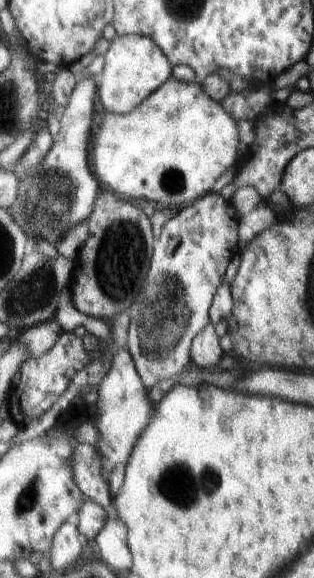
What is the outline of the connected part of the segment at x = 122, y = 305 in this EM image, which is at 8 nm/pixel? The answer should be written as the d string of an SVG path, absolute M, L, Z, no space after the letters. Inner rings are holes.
M107 188L97 194L87 220L89 236L73 264L70 278L72 305L85 316L110 323L122 312L128 312L141 292L156 238L146 214Z

